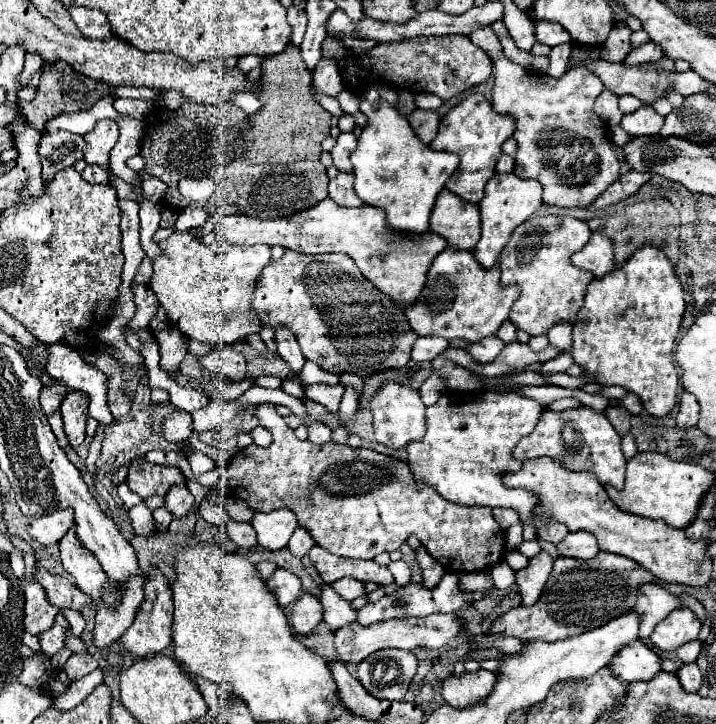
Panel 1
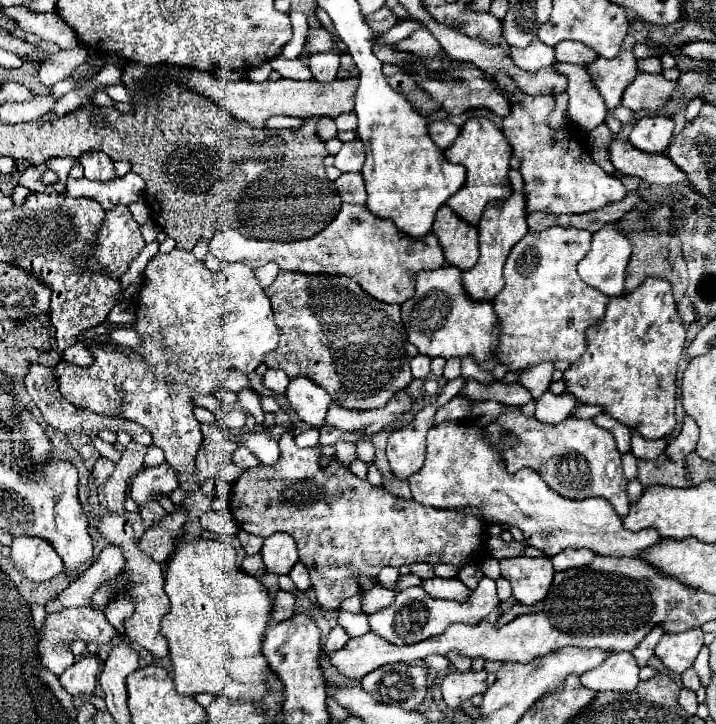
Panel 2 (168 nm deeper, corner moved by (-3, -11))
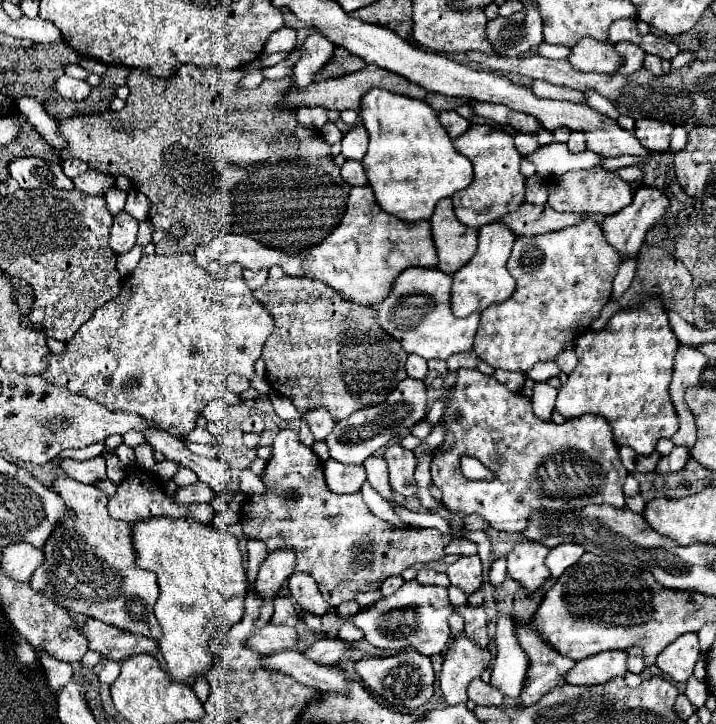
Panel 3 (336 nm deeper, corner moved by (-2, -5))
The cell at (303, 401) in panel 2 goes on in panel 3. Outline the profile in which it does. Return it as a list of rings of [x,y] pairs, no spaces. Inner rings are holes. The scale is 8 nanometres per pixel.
[[[311,410],[311,414],[303,414],[303,418],[309,422],[315,440],[325,440],[335,426],[335,420],[327,414],[327,410]]]

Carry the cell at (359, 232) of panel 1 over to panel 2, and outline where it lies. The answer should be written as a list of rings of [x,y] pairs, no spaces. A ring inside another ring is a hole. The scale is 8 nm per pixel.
[[[342,204],[334,220],[316,236],[292,242],[254,240],[236,230],[222,230],[210,238],[210,252],[224,262],[242,262],[250,268],[260,268],[266,262],[276,262],[282,270],[306,274],[346,274],[352,276],[370,296],[388,304],[402,304],[416,288],[416,276],[422,270],[436,270],[444,264],[444,252],[434,234],[420,240],[404,236],[390,220],[372,216],[366,206]]]

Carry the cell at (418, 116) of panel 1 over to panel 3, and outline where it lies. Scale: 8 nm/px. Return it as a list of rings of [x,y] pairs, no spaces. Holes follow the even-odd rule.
[[[455,110],[441,112],[441,114],[439,114],[439,118],[441,118],[441,122],[443,122],[443,126],[445,126],[447,134],[449,134],[453,140],[455,140],[455,138],[459,138],[461,134],[465,134],[465,132],[467,132],[467,128],[469,128],[469,122],[467,122],[463,116],[459,116]]]

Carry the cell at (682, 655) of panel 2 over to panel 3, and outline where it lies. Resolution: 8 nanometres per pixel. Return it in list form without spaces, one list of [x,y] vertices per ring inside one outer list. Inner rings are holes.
[[[683,634],[659,654],[657,668],[675,682],[687,682],[693,676],[697,660],[699,660],[697,634]]]

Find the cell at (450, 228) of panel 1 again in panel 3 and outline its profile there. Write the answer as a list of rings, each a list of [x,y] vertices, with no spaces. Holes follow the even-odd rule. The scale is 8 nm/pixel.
[[[443,198],[437,204],[431,218],[431,230],[439,258],[437,268],[445,274],[457,272],[477,250],[477,230],[463,226],[455,218],[451,198]]]

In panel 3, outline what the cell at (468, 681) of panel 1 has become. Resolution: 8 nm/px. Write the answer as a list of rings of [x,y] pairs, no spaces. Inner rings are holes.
[[[465,634],[451,638],[439,674],[439,686],[445,702],[465,704],[469,682],[481,676],[481,672],[489,666],[489,660],[491,660],[489,650],[475,644]]]

